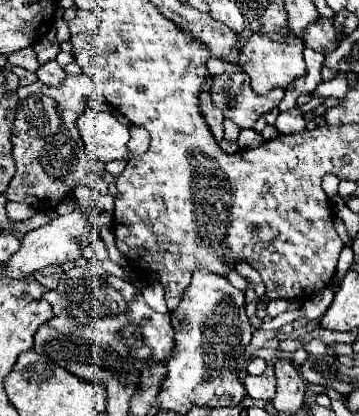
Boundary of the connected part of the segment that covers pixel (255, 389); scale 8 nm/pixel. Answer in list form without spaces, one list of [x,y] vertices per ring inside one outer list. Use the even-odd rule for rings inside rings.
[[[271,364],[267,366],[267,370],[259,376],[247,376],[243,380],[247,396],[255,398],[255,400],[273,400],[275,398],[275,374]]]

